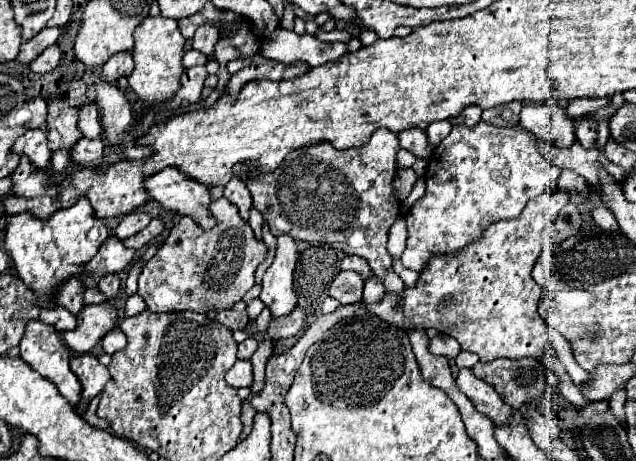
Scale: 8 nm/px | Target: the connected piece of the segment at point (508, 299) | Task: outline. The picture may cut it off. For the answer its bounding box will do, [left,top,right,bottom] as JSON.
[366,190,570,362]

